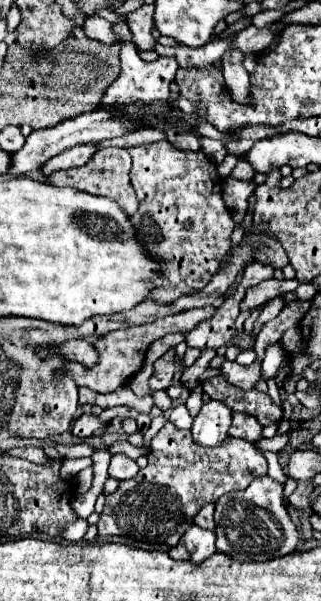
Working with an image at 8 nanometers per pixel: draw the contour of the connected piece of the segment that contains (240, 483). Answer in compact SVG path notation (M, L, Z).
M165 423L163 429L151 441L149 465L141 469L133 479L121 481L117 491L107 495L105 509L97 523L99 535L101 537L123 535L123 537L129 537L141 543L157 543L157 545L173 547L177 545L181 535L187 531L187 527L193 523L195 513L205 503L215 503L221 495L229 491L245 489L253 479L263 477L263 475L267 475L267 461L255 443L235 439L229 435L225 443L221 443L219 447L201 447L201 445L195 445L195 441L191 439L191 431L175 429L175 425Z

